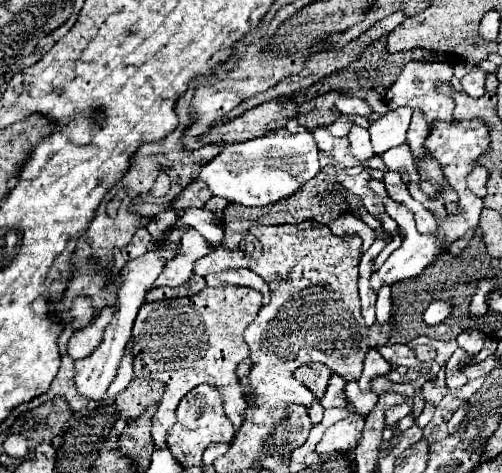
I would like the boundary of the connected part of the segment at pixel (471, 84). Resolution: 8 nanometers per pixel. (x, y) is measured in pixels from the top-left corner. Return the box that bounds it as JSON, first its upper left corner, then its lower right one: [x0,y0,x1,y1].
[460,67,486,97]

